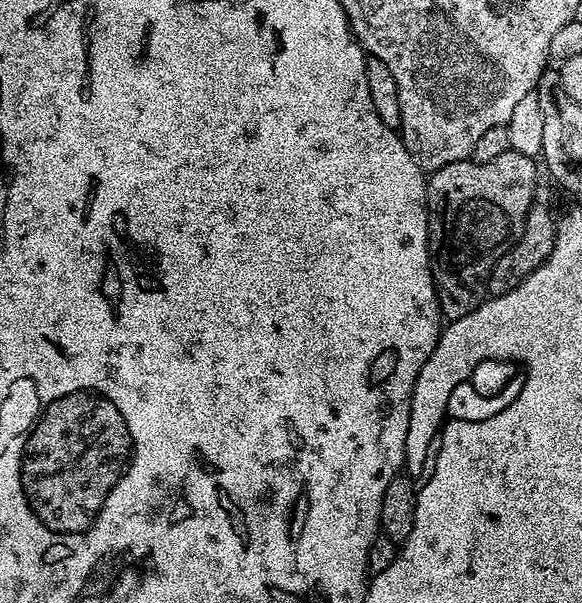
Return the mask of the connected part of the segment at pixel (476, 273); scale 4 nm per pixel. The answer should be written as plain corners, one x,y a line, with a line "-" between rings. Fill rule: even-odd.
510,149
495,161
479,164
462,161
443,165
428,176
425,200
429,206
429,250
433,264
433,284
437,287
437,304
446,320
467,317
485,302
489,290
488,277
499,257
507,253
525,232
527,213
534,205
537,191
537,167
534,156

